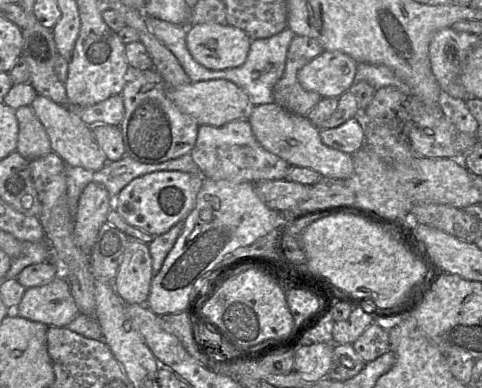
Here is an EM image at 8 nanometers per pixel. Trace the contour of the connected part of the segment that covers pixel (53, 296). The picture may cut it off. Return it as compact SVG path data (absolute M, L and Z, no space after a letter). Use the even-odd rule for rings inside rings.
M60 274L47 284L27 288L16 312L49 327L66 327L80 314L69 283Z

